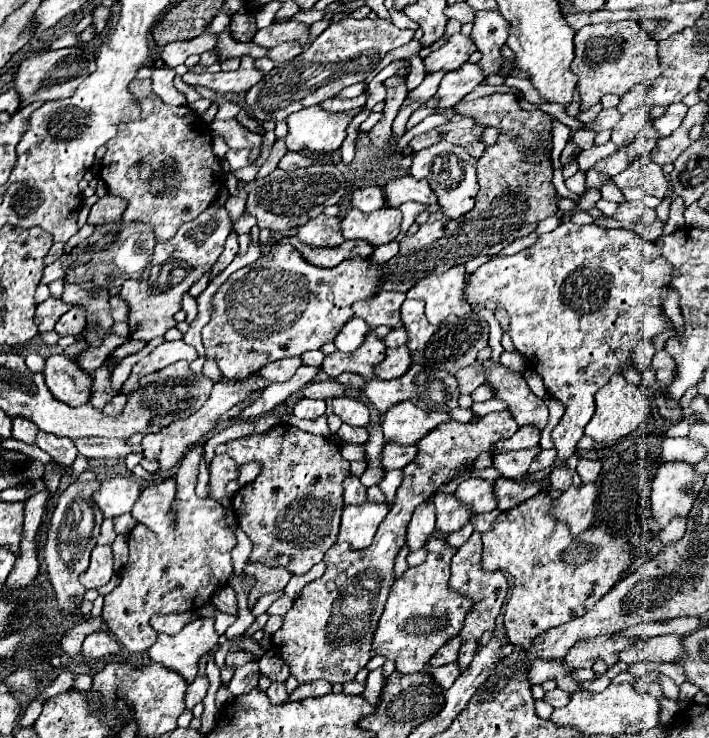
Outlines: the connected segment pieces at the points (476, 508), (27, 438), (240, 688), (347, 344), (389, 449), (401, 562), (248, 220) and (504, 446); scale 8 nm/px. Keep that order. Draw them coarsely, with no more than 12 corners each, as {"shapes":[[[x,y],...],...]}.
{"shapes":[[[469,478],[455,490],[455,498],[471,512],[497,508],[493,482]],[[13,418],[13,438],[35,442],[39,428],[25,418]],[[257,662],[239,666],[229,682],[229,692],[241,696],[257,686]],[[353,316],[335,338],[341,352],[361,346],[369,326]],[[385,444],[381,464],[399,470],[417,454],[415,446]],[[403,546],[399,550],[399,556],[395,558],[395,576],[401,574],[409,568],[407,554],[409,548]],[[245,214],[235,222],[235,232],[249,232],[257,220]],[[521,426],[511,438],[499,440],[495,452],[537,446],[539,430]]]}

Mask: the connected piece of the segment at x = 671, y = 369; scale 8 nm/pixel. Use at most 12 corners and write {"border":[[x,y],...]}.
{"border":[[665,350],[653,356],[655,376],[661,384],[669,384],[675,364]]}

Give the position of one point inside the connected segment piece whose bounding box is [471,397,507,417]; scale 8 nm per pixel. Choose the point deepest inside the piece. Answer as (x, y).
(492, 405)

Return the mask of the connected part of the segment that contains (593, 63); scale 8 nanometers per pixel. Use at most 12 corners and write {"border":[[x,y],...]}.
{"border":[[637,22],[575,34],[581,112],[653,84],[657,42]]}

